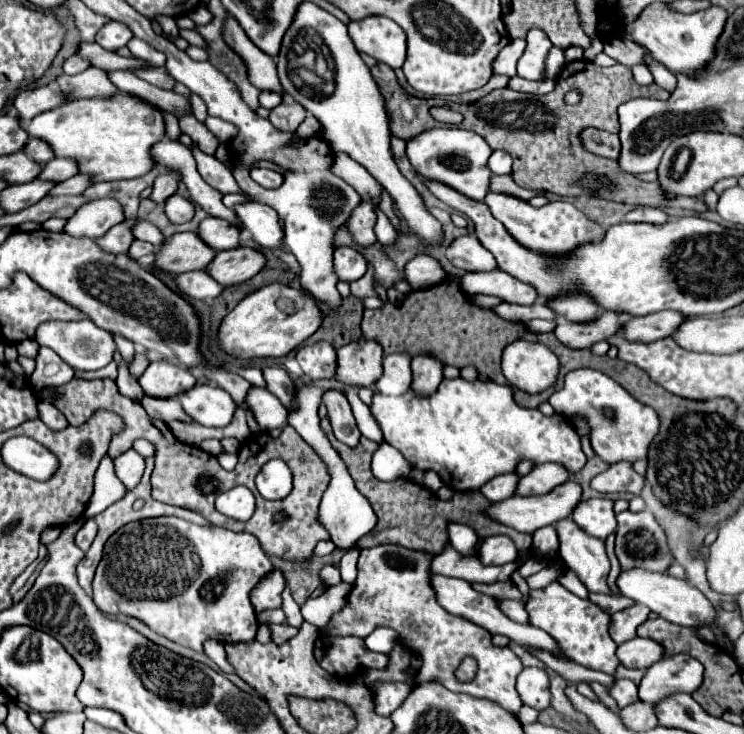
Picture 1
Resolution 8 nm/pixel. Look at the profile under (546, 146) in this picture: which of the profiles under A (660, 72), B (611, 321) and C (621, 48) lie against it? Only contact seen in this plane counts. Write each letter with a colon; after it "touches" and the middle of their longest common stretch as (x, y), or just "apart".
A: touches (662, 87)
B: apart
C: touches (625, 65)

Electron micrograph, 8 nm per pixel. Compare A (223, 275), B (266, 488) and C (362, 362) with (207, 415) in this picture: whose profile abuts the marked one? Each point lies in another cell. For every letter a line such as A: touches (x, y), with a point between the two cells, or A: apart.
A: apart
B: apart
C: apart

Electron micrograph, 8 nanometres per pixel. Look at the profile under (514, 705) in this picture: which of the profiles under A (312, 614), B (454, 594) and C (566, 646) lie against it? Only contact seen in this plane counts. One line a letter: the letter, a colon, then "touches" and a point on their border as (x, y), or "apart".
A: touches (337, 611)
B: touches (450, 612)
C: apart

